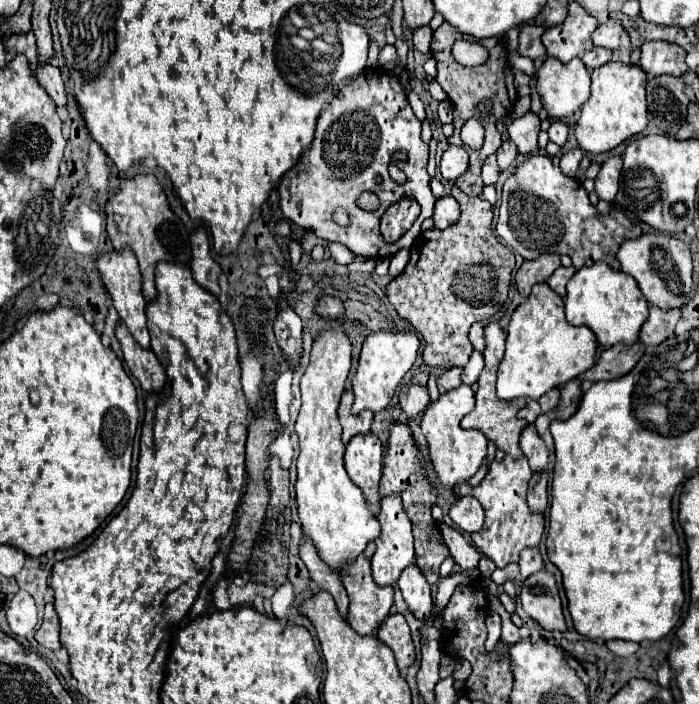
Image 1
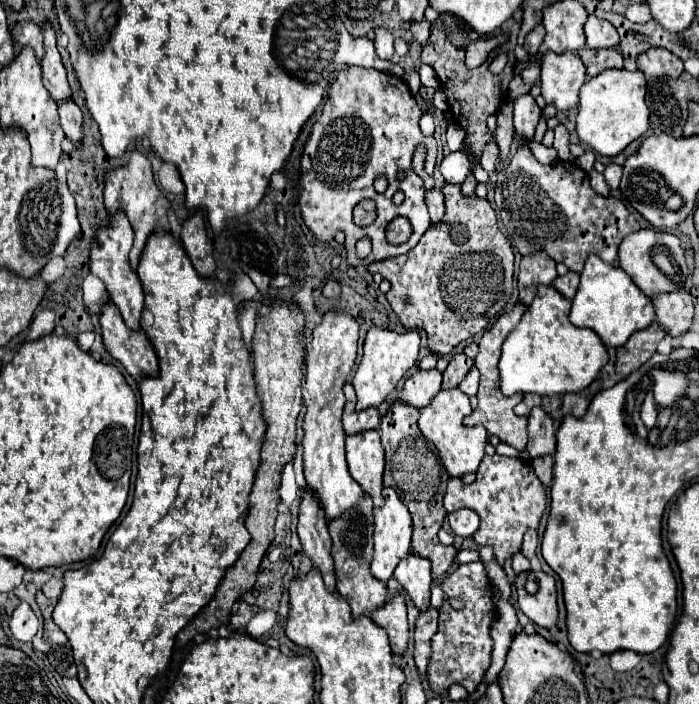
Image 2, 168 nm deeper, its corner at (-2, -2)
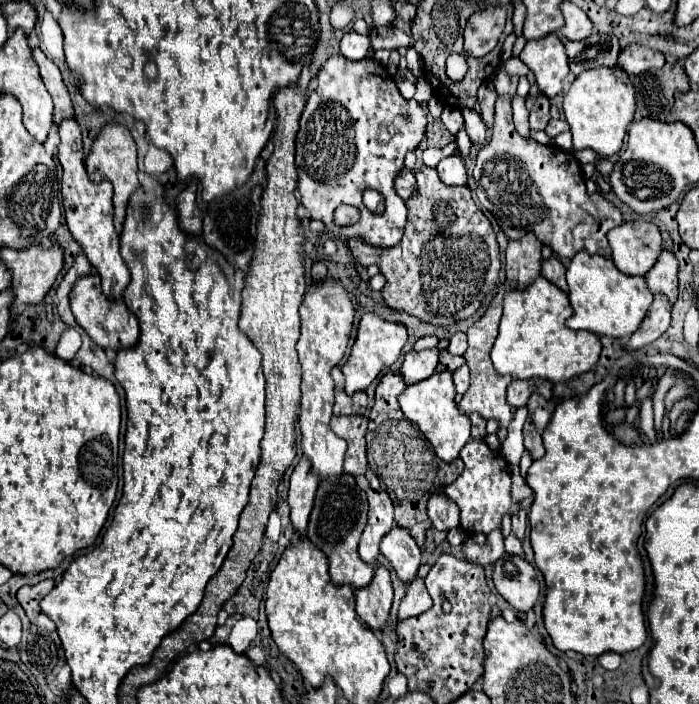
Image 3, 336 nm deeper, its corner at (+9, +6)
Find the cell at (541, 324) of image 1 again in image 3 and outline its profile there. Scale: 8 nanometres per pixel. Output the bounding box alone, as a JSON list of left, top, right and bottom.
[492,276,600,382]

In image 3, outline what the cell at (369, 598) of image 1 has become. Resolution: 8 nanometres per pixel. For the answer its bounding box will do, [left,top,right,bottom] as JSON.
[308,474,374,588]

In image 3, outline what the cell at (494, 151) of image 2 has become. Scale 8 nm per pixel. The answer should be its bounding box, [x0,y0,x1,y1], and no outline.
[462,110,486,144]

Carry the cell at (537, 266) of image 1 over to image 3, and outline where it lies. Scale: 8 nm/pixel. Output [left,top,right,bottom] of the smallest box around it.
[506,234,540,290]

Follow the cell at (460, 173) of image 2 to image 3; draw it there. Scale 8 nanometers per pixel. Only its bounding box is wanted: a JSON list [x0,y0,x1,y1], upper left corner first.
[438,154,466,186]

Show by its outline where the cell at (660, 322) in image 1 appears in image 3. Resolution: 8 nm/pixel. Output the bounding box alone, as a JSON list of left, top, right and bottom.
[644,248,678,302]

